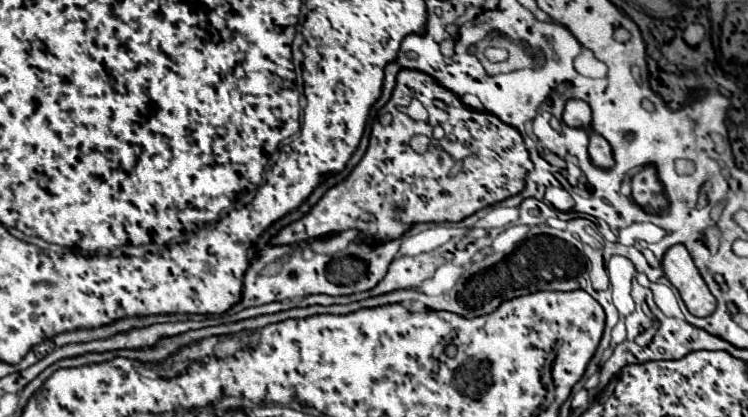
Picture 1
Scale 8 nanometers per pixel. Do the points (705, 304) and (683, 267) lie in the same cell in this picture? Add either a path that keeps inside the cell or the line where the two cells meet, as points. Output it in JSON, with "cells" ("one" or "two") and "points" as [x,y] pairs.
{"cells":"one","points":[[693,286]]}

